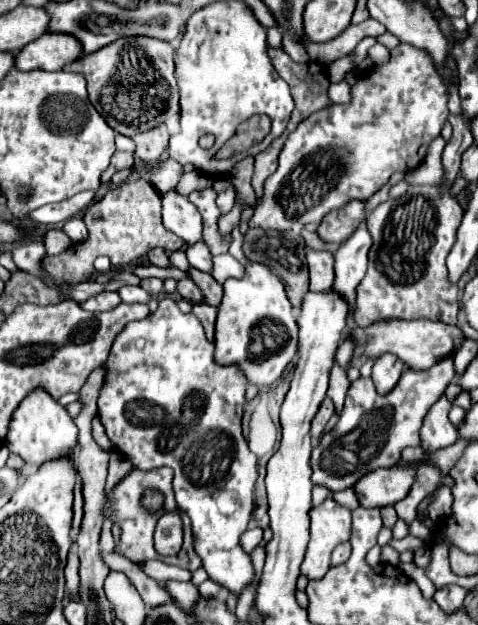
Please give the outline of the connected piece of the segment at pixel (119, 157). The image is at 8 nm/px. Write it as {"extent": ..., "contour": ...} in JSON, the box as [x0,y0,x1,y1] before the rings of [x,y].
{"extent":[102,151,134,183],"contour":[[[120,151],[114,153],[110,167],[102,173],[102,183],[110,183],[112,175],[114,175],[116,171],[128,169],[128,167],[132,167],[132,165],[134,165],[134,155],[132,155],[132,153],[120,153]]]}

